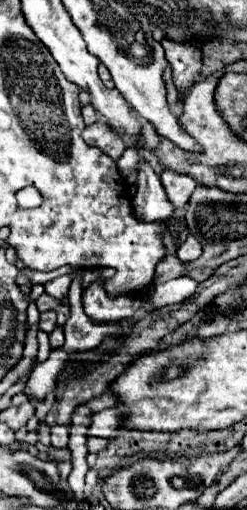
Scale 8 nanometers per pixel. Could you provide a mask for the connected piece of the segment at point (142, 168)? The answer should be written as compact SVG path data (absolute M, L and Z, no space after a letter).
M135 147L135 151L139 153L141 161L139 161L139 169L137 169L137 193L133 197L133 215L139 221L169 221L173 215L173 205L167 201L167 195L159 181L159 175L153 171L149 161L145 161L145 157L143 157L145 147Z

